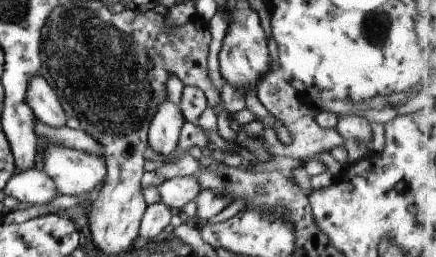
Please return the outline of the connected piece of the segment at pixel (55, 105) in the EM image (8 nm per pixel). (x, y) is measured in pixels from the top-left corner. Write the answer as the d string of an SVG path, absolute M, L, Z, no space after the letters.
M41 74L31 80L26 100L34 111L34 116L42 124L57 129L66 125L68 117L52 87L42 78Z

